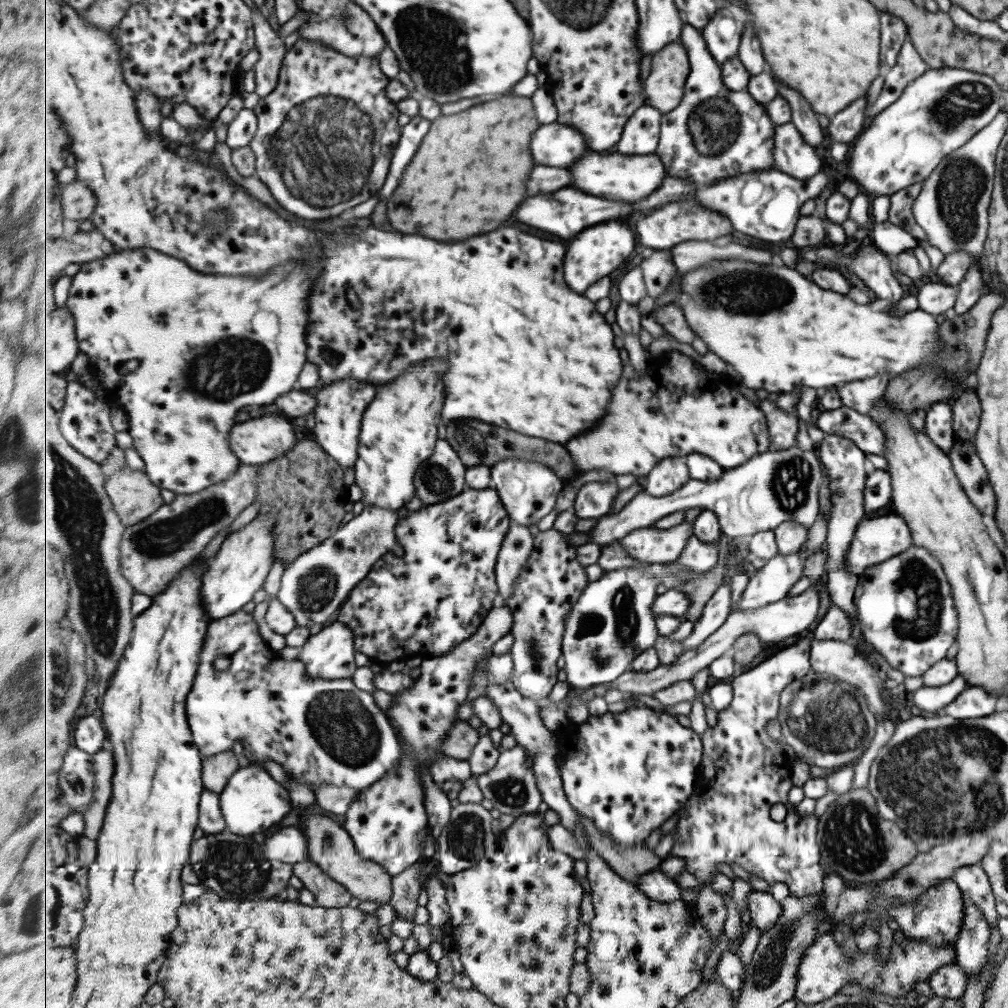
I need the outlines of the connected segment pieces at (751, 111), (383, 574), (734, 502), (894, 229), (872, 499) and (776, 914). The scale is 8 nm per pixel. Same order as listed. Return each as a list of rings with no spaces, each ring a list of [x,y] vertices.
[[[684,19],[680,42],[688,48],[692,66],[686,82],[686,92],[677,109],[662,115],[660,143],[656,154],[662,158],[667,173],[671,177],[691,179],[700,186],[711,186],[721,179],[739,177],[753,171],[771,170],[775,167],[776,126],[767,112],[766,105],[760,103],[749,90],[731,90],[723,80],[722,65],[708,49],[706,39],[698,27]]]
[[[467,488],[455,498],[423,506],[399,519],[398,549],[391,549],[375,562],[372,571],[351,591],[336,617],[352,628],[356,650],[384,666],[397,660],[406,662],[414,654],[425,659],[443,657],[467,642],[478,632],[500,594],[496,564],[512,523],[502,495],[491,488]]]
[[[796,447],[789,448],[789,450],[770,450],[755,456],[755,458],[737,468],[726,470],[725,474],[717,482],[703,482],[690,479],[681,490],[677,490],[677,492],[669,496],[661,496],[661,498],[651,496],[647,491],[642,490],[618,513],[605,515],[596,520],[596,525],[590,530],[590,540],[593,543],[606,546],[615,540],[627,536],[634,530],[651,527],[661,518],[665,518],[665,516],[669,516],[678,510],[691,510],[691,508],[699,507],[713,510],[719,517],[724,534],[730,536],[732,539],[750,539],[758,532],[774,531],[781,523],[787,521],[800,522],[808,530],[813,520],[817,518],[818,488],[823,476],[822,466],[814,450],[803,452],[803,450],[799,450]]]
[[[889,221],[868,224],[872,245],[885,255],[899,254],[917,246],[917,240]]]
[[[874,469],[866,474],[862,492],[865,516],[891,502],[891,489],[888,471]]]
[[[751,891],[748,896],[748,906],[752,925],[757,926],[762,934],[774,929],[782,920],[783,905],[777,902],[769,891]]]

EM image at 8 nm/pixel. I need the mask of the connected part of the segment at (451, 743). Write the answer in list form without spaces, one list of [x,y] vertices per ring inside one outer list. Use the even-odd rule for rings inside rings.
[[[458,722],[444,738],[442,750],[447,756],[467,760],[473,754],[473,748],[479,744],[477,722]]]

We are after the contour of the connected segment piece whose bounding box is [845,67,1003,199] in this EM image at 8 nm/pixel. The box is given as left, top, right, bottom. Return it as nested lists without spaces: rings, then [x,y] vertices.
[[[957,67],[927,69],[909,82],[887,108],[879,111],[867,128],[853,140],[851,154],[846,157],[849,177],[861,193],[869,198],[889,196],[911,184],[923,182],[938,166],[942,157],[963,146],[971,136],[1001,110],[1000,88],[991,77]]]

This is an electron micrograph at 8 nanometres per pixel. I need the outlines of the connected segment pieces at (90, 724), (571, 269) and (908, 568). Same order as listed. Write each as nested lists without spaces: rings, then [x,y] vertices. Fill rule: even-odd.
[[[98,715],[81,719],[75,724],[74,746],[81,748],[89,754],[95,755],[108,744],[106,730],[101,724]]]
[[[619,220],[603,222],[603,224],[587,228],[571,242],[571,250],[567,250],[565,256],[567,284],[579,294],[583,294],[589,286],[609,276],[611,272],[615,272],[635,252],[635,248],[637,248],[637,240],[635,240],[633,230]]]
[[[911,545],[891,558],[868,566],[857,576],[853,604],[858,628],[865,641],[879,656],[903,677],[922,676],[931,665],[945,658],[947,649],[955,642],[957,617],[950,586],[937,559],[924,548]]]

